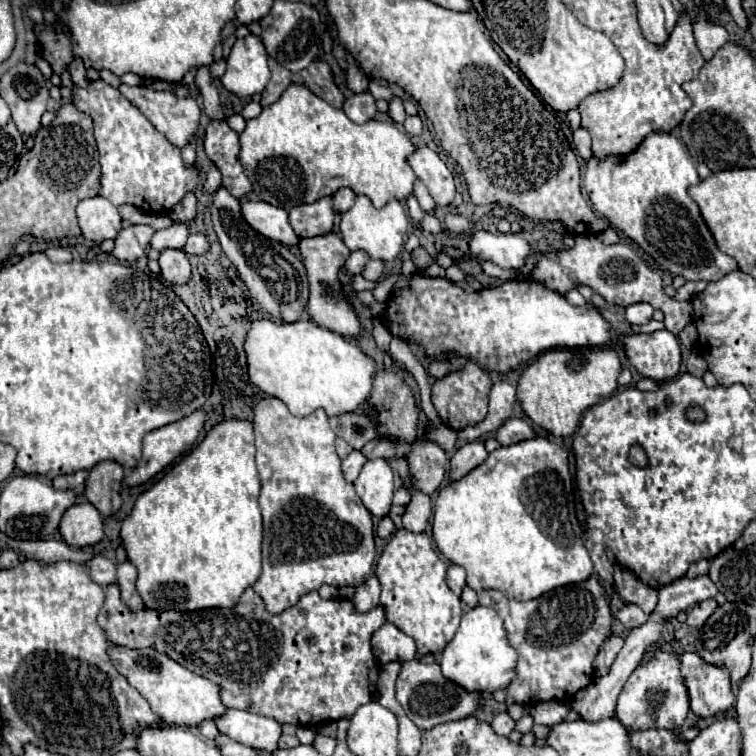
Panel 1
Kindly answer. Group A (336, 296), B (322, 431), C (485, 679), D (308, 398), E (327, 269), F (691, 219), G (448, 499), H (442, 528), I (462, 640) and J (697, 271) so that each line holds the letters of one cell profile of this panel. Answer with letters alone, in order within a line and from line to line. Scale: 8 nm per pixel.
A E
B
C I
D
F J
G H

